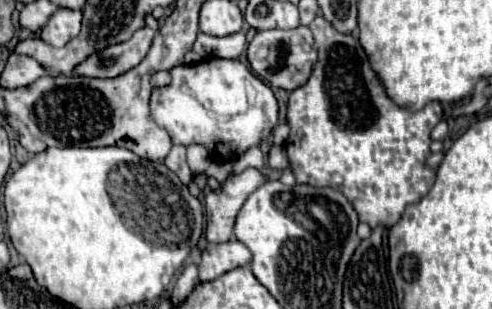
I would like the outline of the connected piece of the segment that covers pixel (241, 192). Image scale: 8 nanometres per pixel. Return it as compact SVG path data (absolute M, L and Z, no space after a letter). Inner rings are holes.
M244 169L242 173L230 175L218 191L208 191L204 199L206 209L206 231L204 237L208 243L224 243L234 235L234 221L238 211L250 193L266 183L266 175L258 169Z

